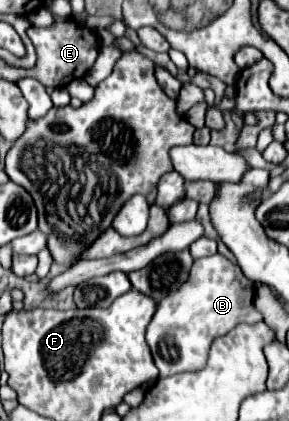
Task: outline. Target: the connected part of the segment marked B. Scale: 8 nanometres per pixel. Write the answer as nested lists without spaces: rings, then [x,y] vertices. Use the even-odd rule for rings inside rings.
[[[221,254],[199,258],[193,262],[187,282],[167,294],[159,304],[153,320],[147,326],[145,340],[151,348],[159,376],[199,370],[207,362],[209,346],[215,338],[227,334],[237,324],[255,324],[261,314],[253,306],[255,284],[245,278],[241,268]]]

